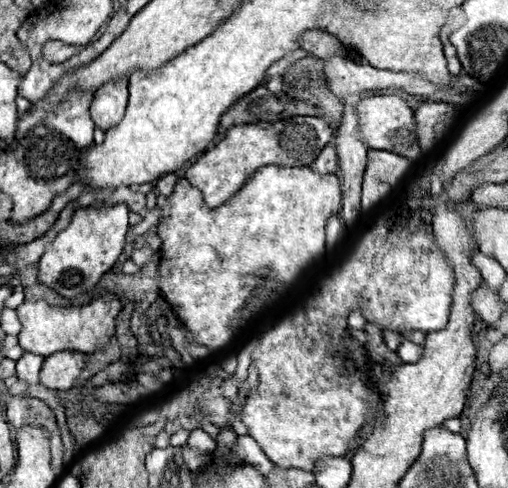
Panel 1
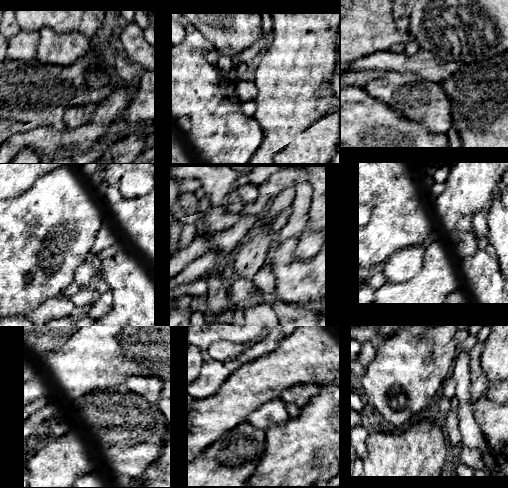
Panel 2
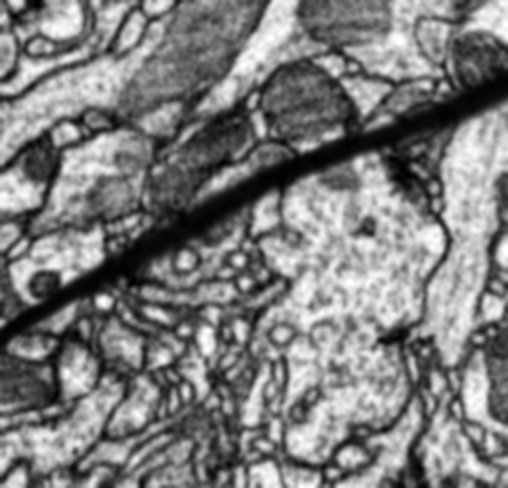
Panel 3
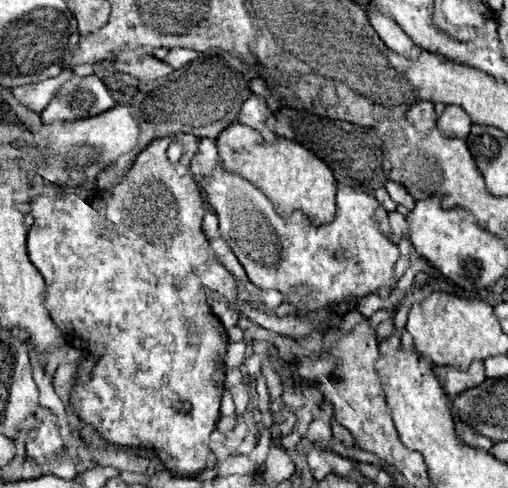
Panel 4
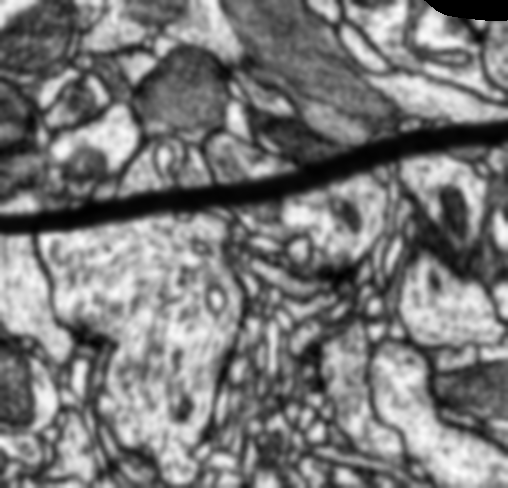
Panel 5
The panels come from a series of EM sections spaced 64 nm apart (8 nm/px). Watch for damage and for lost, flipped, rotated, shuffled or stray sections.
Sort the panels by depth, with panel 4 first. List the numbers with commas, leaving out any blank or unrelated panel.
4, 5, 3, 2, 1

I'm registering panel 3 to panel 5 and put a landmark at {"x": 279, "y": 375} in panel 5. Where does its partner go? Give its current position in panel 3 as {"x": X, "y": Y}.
{"x": 221, "y": 363}

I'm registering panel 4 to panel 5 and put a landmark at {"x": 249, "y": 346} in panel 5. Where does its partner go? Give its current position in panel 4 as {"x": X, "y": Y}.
{"x": 238, "y": 365}

